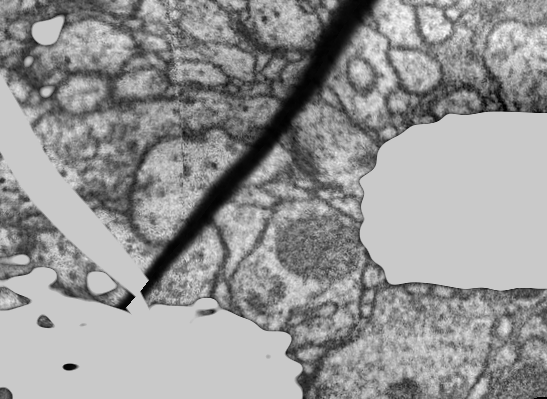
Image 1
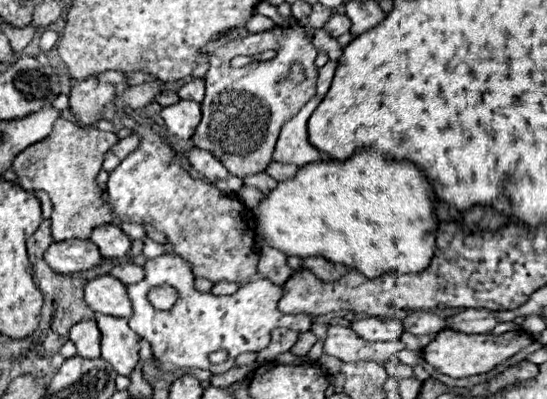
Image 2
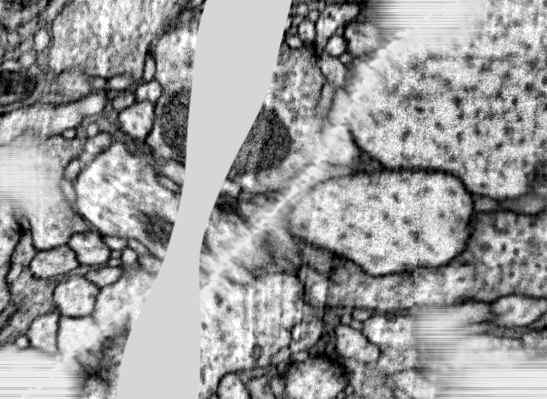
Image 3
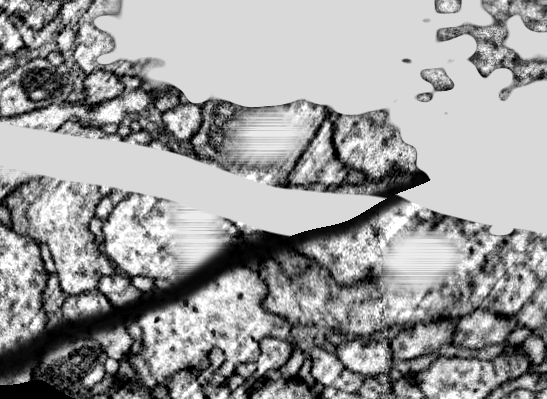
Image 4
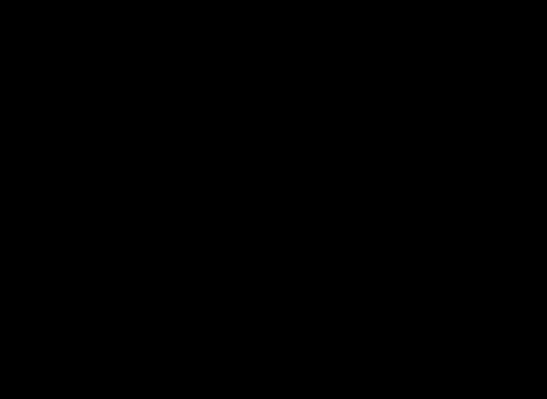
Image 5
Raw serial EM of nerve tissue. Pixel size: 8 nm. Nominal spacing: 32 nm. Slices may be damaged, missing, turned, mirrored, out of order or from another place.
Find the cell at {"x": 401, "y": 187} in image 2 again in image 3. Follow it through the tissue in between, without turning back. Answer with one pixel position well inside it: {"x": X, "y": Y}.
{"x": 394, "y": 222}

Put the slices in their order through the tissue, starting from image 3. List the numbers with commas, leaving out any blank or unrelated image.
3, 4, 1, 2

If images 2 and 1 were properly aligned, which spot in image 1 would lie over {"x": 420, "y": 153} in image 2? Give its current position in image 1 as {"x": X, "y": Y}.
{"x": 142, "y": 249}

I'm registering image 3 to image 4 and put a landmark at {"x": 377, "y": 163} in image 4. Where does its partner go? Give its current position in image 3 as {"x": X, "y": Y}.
{"x": 393, "y": 154}

